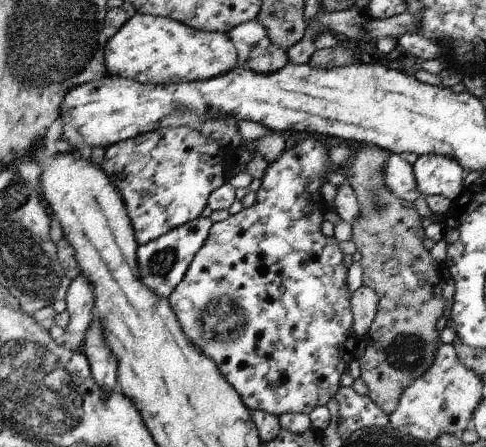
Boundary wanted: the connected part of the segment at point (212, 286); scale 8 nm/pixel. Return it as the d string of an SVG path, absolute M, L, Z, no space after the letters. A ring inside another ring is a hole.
M312 136L295 145L290 151L283 151L276 162L269 164L265 174L261 178L261 187L256 191L257 201L255 205L252 205L250 208L244 207L239 213L230 215L224 221L215 222L210 227L206 242L189 264L185 277L179 282L179 285L176 285L176 288L168 297L169 305L175 312L185 337L188 337L188 340L204 356L211 358L218 365L223 377L241 396L241 401L251 411L261 410L278 418L286 413L309 415L315 407L327 405L341 386L340 377L342 373L348 371L350 361L357 357L356 349L359 337L354 332L352 324L353 316L350 308L350 297L352 294L347 292L347 287L345 286L348 268L345 268L345 265L343 265L344 254L339 249L337 240L325 237L320 228L327 207L327 203L323 200L321 194L321 187L324 183L321 182L321 177L328 171L332 171L331 165L333 164L327 161L327 150L329 149L317 137ZM231 319L235 321L236 330L232 333L235 337L229 337L228 333L229 330L234 328Z

